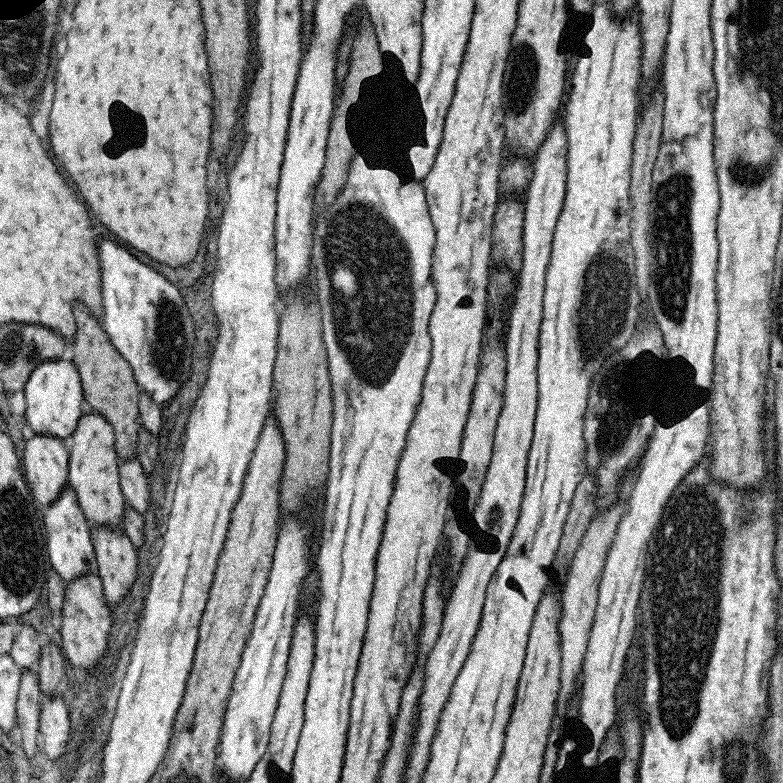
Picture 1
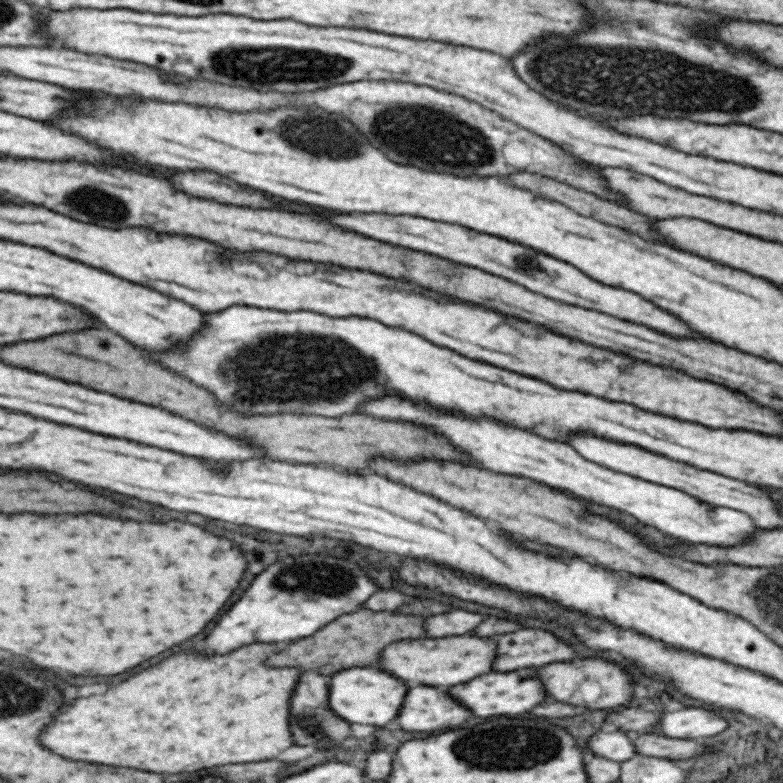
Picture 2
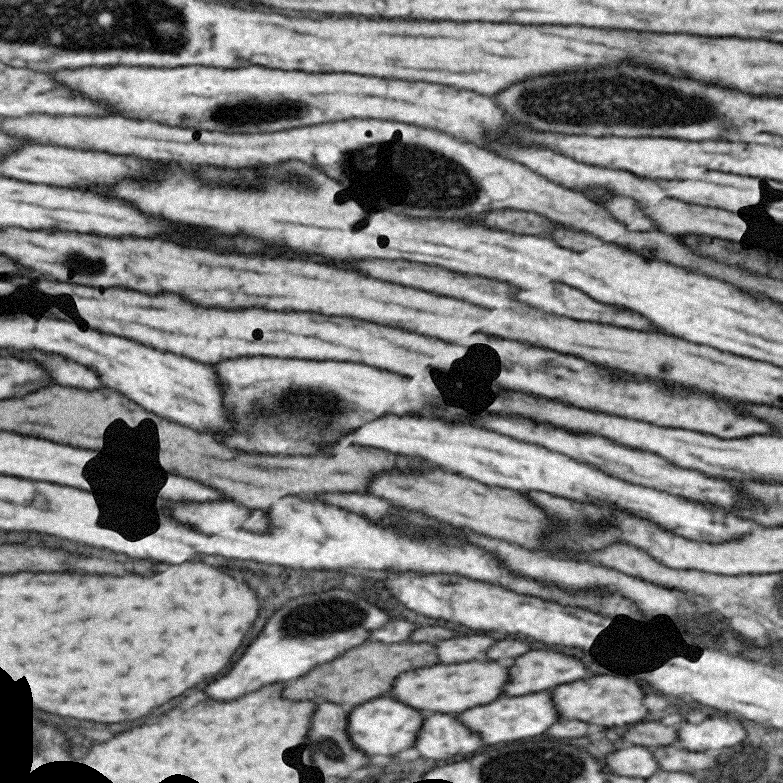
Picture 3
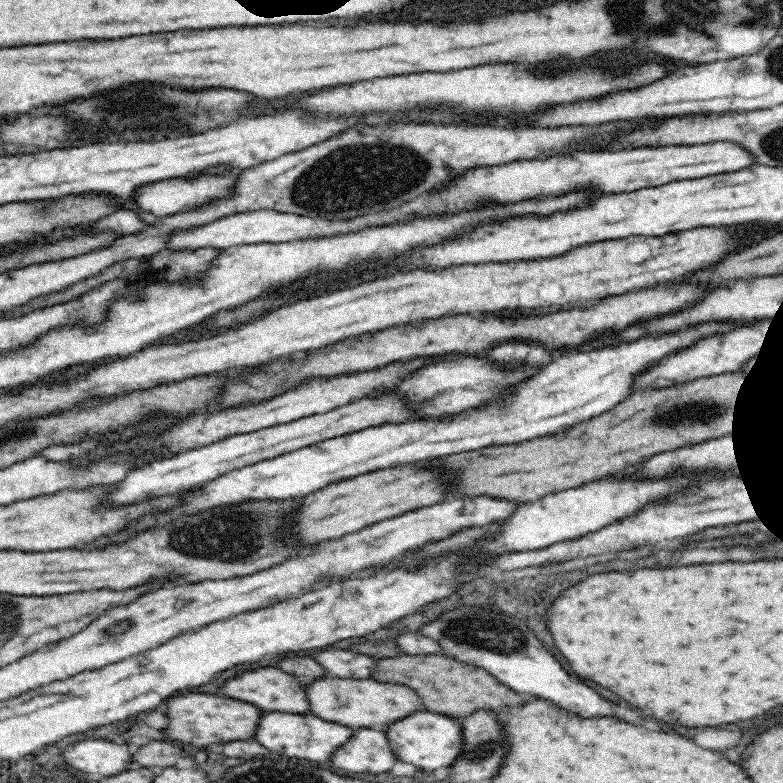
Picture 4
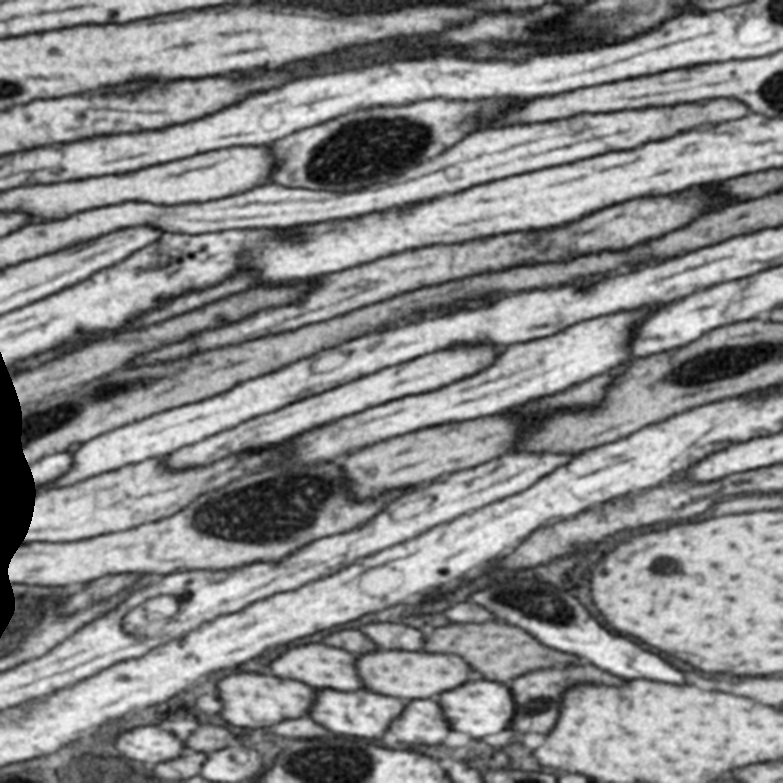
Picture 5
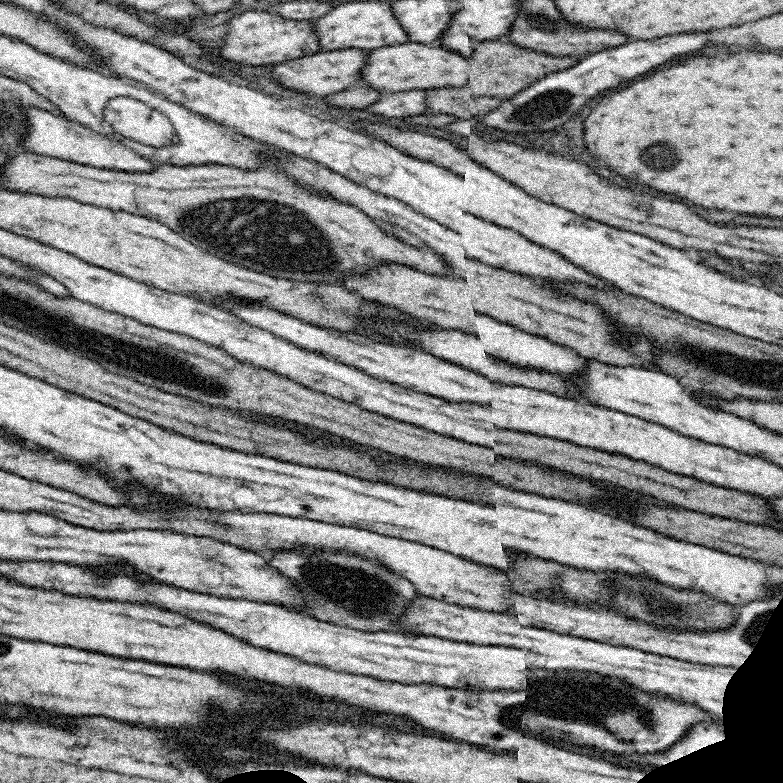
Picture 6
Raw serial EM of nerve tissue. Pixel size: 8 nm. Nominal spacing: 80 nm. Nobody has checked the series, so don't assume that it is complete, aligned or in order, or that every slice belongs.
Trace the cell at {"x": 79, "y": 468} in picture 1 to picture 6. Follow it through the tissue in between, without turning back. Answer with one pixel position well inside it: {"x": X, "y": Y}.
{"x": 414, "y": 65}

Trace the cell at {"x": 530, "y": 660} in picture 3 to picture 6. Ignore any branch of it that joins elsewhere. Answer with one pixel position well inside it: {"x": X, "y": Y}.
{"x": 326, "y": 73}

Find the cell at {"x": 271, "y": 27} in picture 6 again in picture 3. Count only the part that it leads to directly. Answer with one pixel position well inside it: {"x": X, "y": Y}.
{"x": 611, "y": 702}

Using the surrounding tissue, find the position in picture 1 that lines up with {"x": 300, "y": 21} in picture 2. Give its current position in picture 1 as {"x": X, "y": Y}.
{"x": 717, "y": 270}

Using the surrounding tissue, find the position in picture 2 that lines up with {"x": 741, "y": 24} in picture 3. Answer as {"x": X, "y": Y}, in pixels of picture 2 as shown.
{"x": 774, "y": 8}

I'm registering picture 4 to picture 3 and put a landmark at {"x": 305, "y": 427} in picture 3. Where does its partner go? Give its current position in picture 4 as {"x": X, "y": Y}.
{"x": 470, "y": 423}

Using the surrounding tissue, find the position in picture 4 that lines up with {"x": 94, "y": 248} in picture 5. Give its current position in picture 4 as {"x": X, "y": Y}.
{"x": 80, "y": 263}

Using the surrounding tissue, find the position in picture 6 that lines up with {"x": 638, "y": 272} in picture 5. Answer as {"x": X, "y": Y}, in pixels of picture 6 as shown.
{"x": 623, "y": 451}

